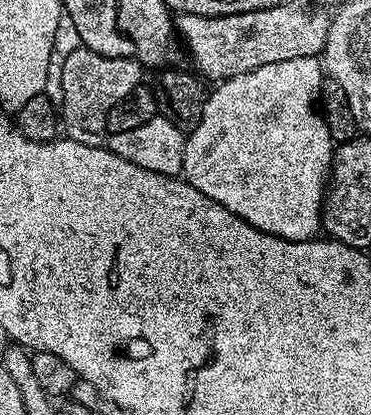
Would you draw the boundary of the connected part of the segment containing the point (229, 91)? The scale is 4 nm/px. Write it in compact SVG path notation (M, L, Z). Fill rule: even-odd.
M293 57L293 61L273 61L273 65L216 82L201 121L184 138L182 178L267 235L294 243L316 238L323 222L323 196L333 154L331 134L317 110L324 78L325 68L318 58Z

